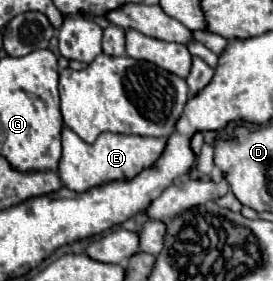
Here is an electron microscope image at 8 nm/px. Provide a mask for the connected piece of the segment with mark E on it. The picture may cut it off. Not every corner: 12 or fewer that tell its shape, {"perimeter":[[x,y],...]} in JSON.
{"perimeter":[[62,131],[58,175],[72,191],[152,167],[166,139]]}

